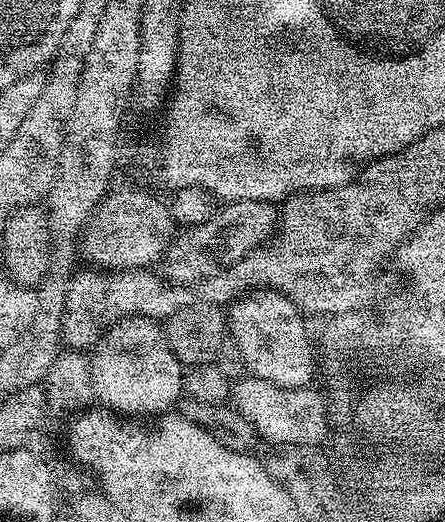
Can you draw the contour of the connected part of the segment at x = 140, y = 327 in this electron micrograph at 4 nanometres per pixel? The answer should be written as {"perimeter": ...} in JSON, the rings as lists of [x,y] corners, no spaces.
{"perimeter":[[[129,319],[108,332],[94,352],[97,353],[92,353],[91,359],[95,404],[102,416],[129,428],[139,424],[152,426],[174,411],[186,395],[187,366],[175,354],[175,346],[171,346],[168,327]]]}

